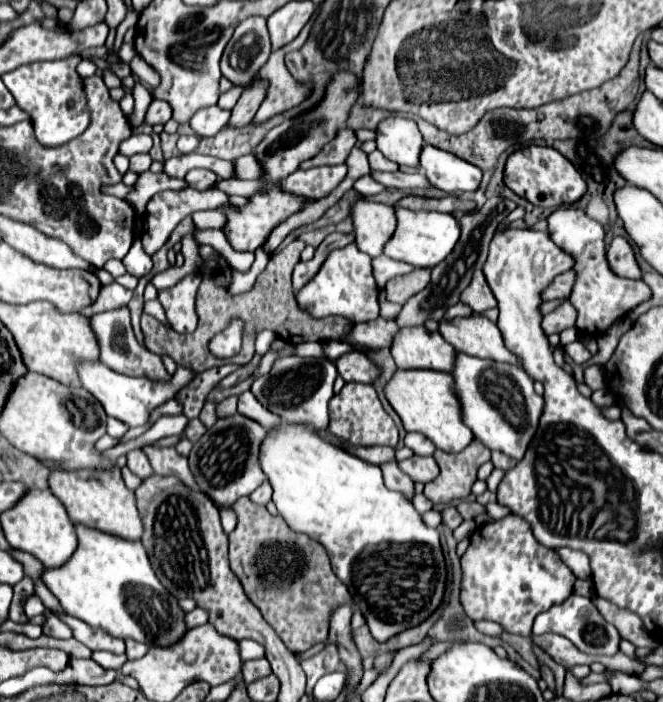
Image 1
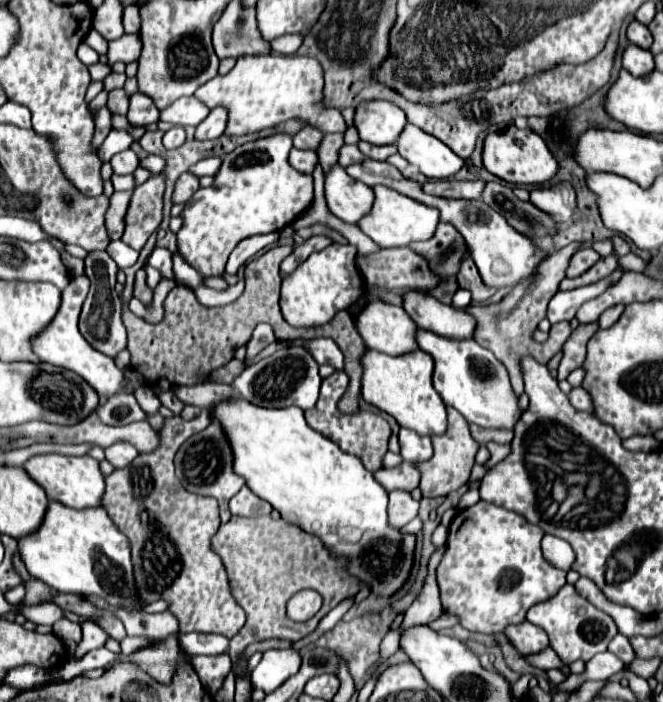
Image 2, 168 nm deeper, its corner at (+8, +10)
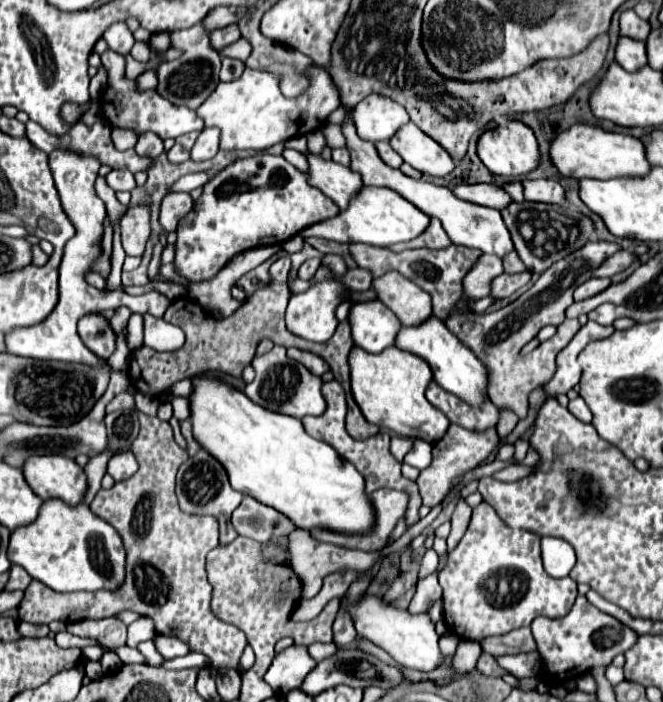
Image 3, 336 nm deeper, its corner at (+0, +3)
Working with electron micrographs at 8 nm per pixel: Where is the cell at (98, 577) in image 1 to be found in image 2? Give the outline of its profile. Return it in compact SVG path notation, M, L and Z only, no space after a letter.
M49 502L41 530L19 540L19 554L33 578L61 594L97 596L125 612L141 612L147 606L137 594L129 538L119 532L101 508L73 510L59 502Z

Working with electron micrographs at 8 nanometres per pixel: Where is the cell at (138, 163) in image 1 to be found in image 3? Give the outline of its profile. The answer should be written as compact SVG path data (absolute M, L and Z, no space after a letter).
M111 171L107 177L105 177L107 185L113 189L113 191L131 191L135 189L135 177L131 171Z

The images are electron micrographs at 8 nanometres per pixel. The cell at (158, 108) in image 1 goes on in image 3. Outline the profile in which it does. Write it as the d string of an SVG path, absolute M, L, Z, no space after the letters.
M145 133L139 137L139 141L135 143L135 153L141 155L141 157L159 157L163 153L163 141L161 137L157 137L155 133Z

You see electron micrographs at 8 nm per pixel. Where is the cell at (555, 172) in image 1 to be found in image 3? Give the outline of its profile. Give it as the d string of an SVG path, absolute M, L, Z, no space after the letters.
M507 121L507 125L497 125L495 129L485 131L477 139L477 155L491 173L503 175L503 177L521 177L533 171L539 163L537 139L533 131L521 121Z

